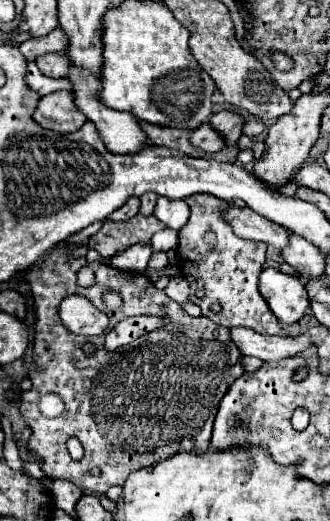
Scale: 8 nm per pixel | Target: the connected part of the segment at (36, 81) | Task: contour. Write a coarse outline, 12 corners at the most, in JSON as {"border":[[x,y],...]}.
{"border":[[28,63],[30,87],[40,95],[58,91],[74,91],[68,77],[46,77],[36,63]]}

